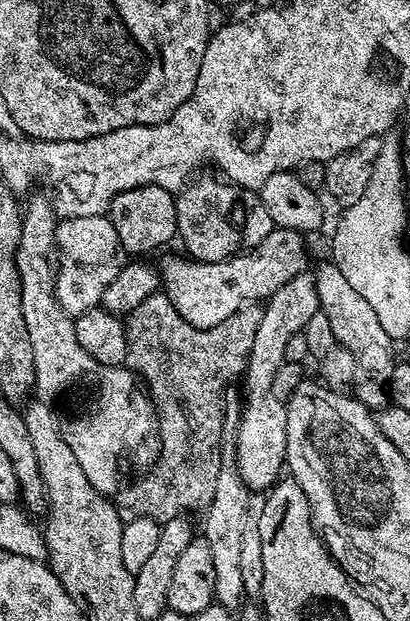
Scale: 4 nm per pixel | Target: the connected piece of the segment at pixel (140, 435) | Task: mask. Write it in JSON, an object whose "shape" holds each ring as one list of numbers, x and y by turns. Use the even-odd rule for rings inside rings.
{"shape":[[36,197,22,213,20,238,16,248,16,266,22,291,22,317,26,319,26,331,30,335,30,347,34,351,35,396,58,419,62,439,74,451,86,479,90,479,94,491,112,495,121,488,120,460,129,457,136,465,151,466,160,454,160,420,156,417,155,404,147,392,136,393,137,374,124,365,98,363,82,343,78,343,76,323,60,306,56,298,56,275,54,272,54,250,56,247,56,226,58,214,51,200]]}

